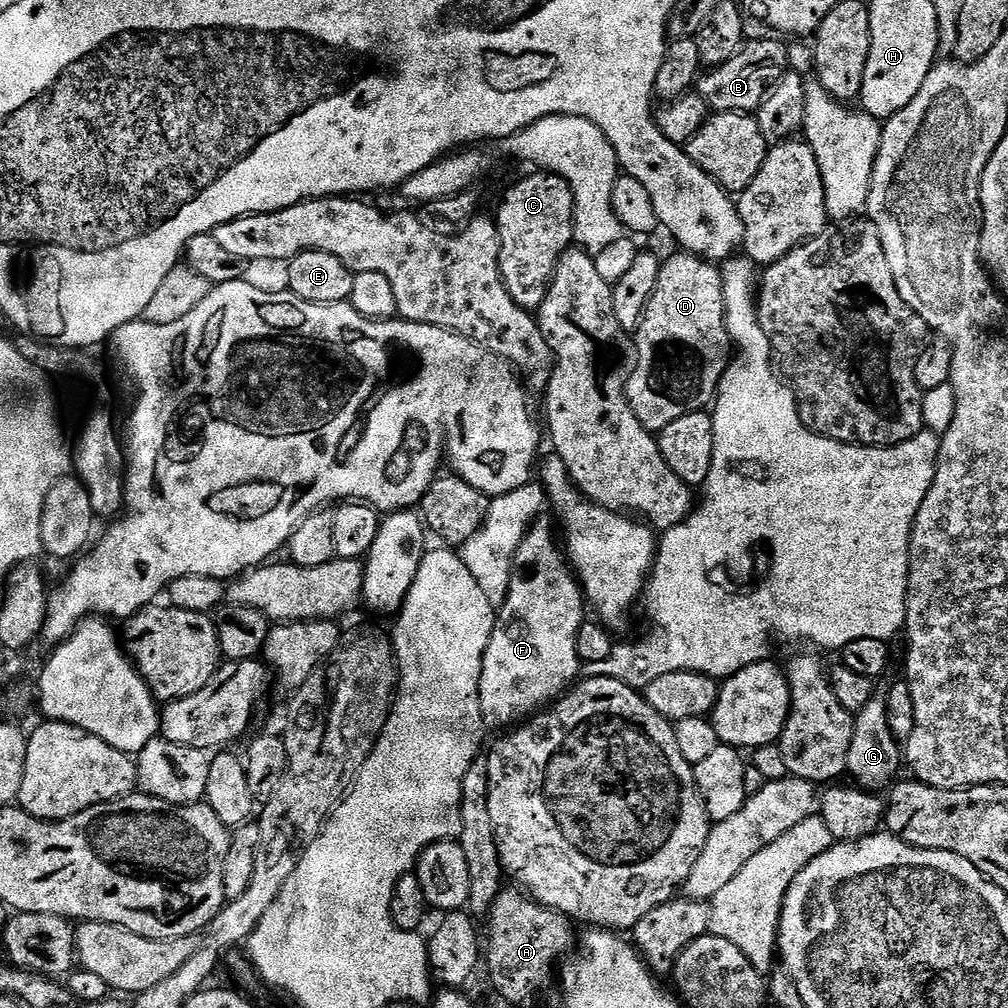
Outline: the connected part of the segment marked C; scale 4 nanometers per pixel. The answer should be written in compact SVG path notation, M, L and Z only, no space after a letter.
M553 172L529 173L505 194L494 219L500 239L498 266L502 282L518 306L538 310L548 293L558 258L573 243L574 194L568 183Z

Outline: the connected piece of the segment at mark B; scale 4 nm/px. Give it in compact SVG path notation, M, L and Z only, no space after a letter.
M749 39L725 64L709 68L697 79L694 88L713 113L746 112L755 113L769 88L784 77L789 71L787 47L779 39L752 40Z

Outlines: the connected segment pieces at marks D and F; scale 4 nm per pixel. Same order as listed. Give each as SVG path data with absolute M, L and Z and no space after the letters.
M680 250L677 253L660 265L654 292L634 333L636 361L628 380L626 376L623 381L624 397L638 422L653 434L659 434L674 422L674 418L682 418L682 414L705 411L715 401L720 379L730 363L728 328L724 325L724 278L720 269L715 263L693 256L691 252Z
M538 516L517 548L507 598L497 611L495 628L483 656L479 708L485 727L490 730L513 727L553 703L577 679L576 674L582 668L577 654L577 638L578 630L586 619L586 601L583 588L565 558L557 535L556 538L554 536L553 519L551 522L547 516Z

